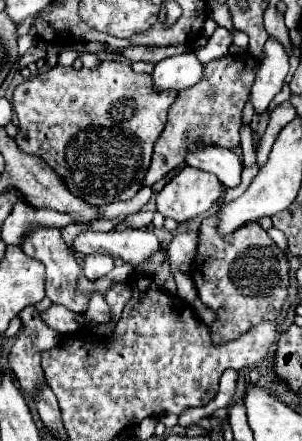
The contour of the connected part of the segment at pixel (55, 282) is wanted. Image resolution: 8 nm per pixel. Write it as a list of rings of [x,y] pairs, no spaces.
[[[39,227],[37,231],[29,231],[29,235],[25,235],[25,243],[21,243],[21,249],[29,257],[33,257],[33,259],[37,259],[45,265],[45,269],[47,269],[47,281],[45,281],[47,297],[53,303],[65,305],[67,309],[71,309],[75,313],[83,313],[85,307],[87,307],[89,295],[77,295],[75,293],[75,285],[77,285],[77,277],[79,277],[81,269],[75,263],[75,257],[69,251],[69,245],[63,241],[61,229],[57,229],[57,227]]]

